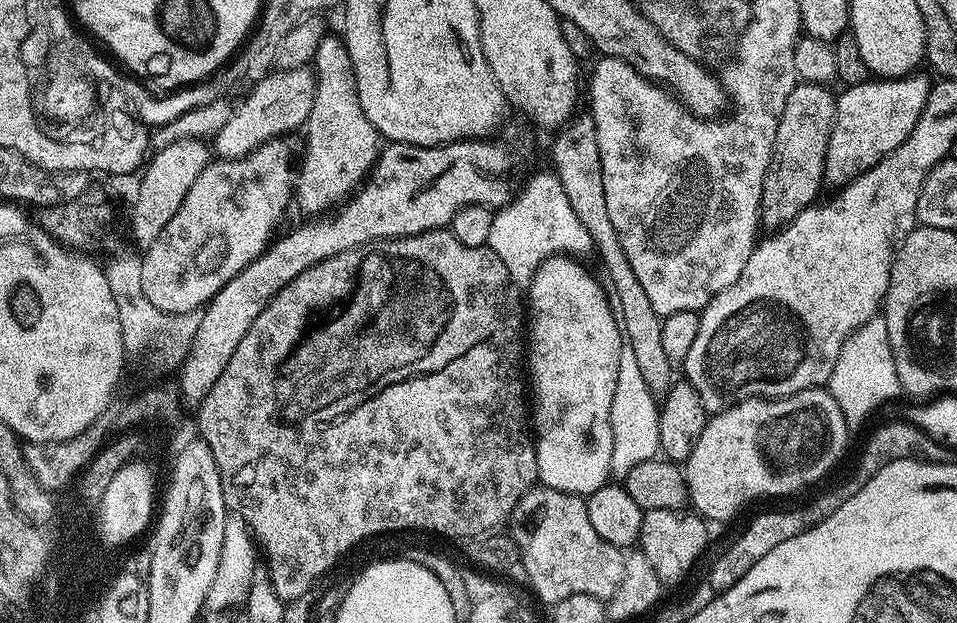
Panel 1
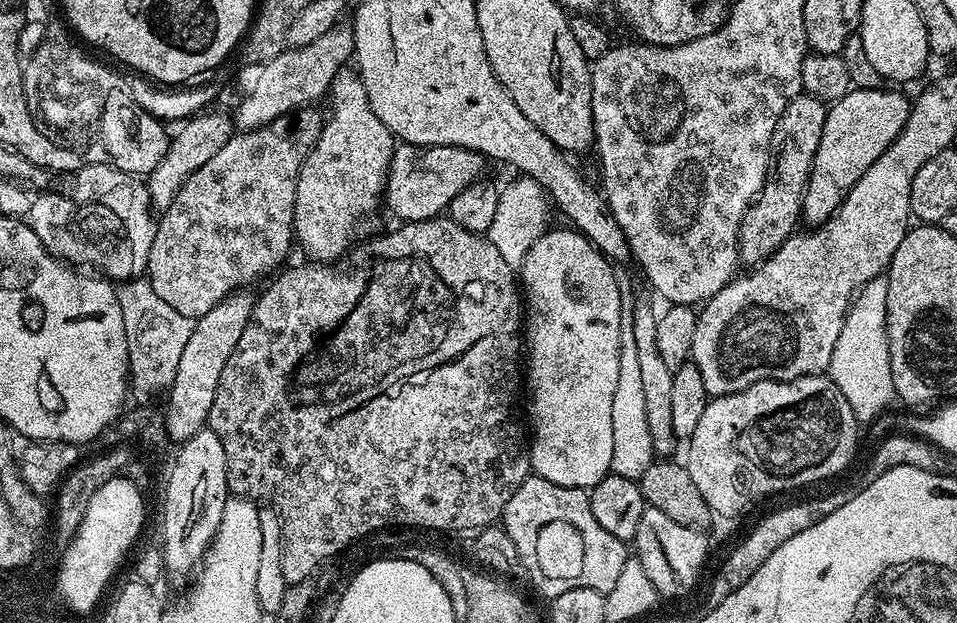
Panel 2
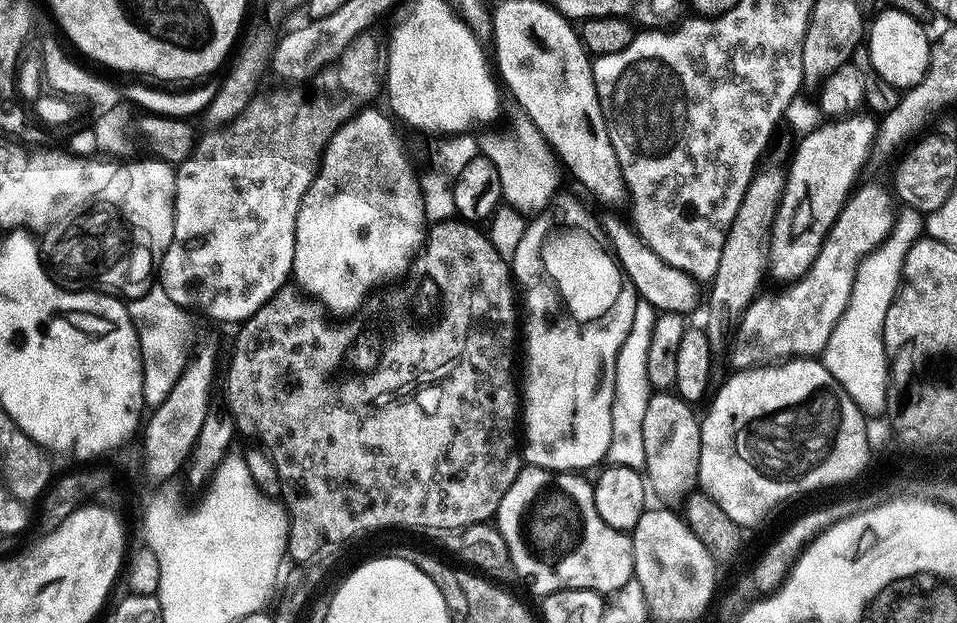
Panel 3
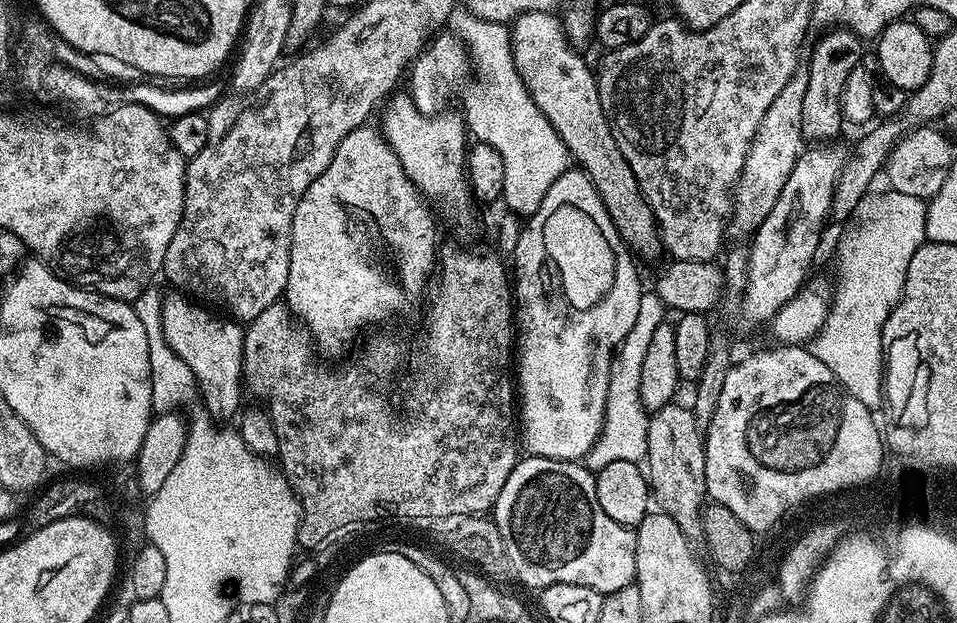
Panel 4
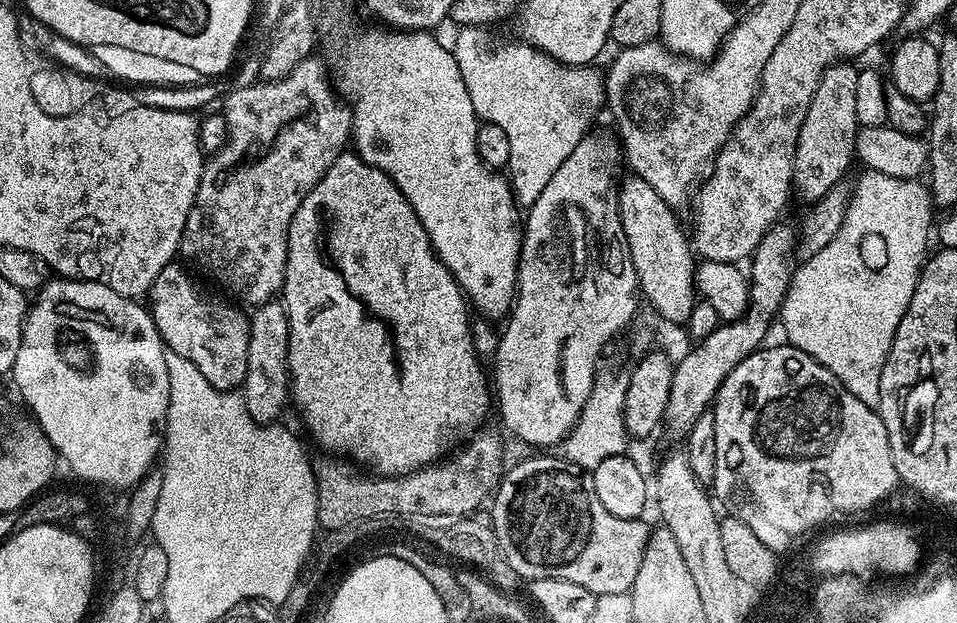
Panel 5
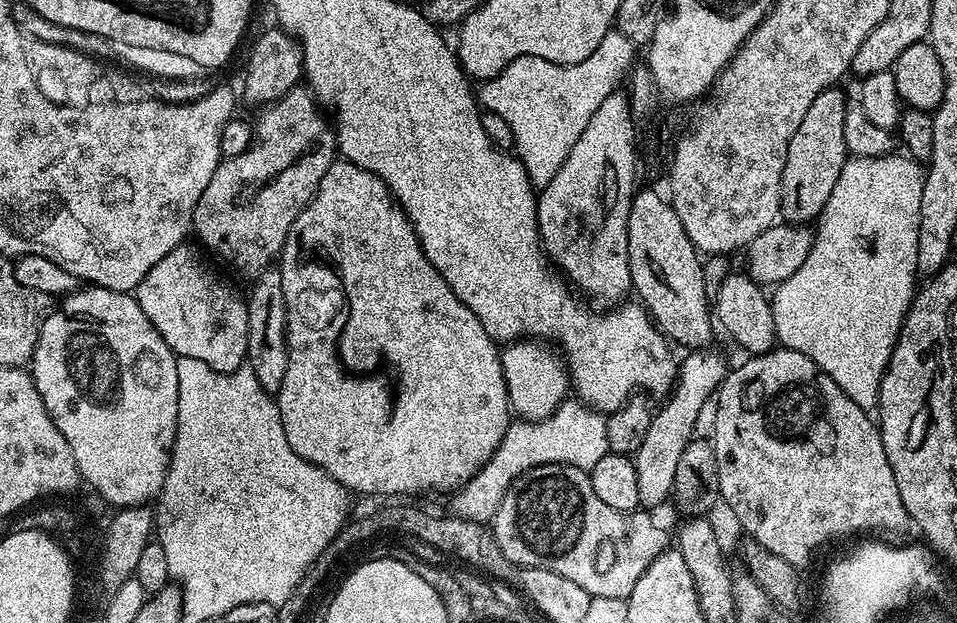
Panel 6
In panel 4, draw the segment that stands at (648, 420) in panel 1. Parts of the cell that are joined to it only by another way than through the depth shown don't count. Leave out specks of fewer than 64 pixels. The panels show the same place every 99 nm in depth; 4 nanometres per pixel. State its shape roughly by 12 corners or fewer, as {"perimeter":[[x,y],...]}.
{"perimeter":[[655,291],[613,355],[602,430],[593,474],[648,455],[642,358],[666,305]]}

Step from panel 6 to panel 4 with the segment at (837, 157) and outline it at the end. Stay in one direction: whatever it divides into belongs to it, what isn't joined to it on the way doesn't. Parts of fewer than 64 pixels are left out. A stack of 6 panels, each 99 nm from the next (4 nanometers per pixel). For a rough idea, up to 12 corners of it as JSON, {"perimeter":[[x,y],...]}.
{"perimeter":[[843,26],[812,48],[802,134],[832,142],[842,90],[861,67],[861,37]]}

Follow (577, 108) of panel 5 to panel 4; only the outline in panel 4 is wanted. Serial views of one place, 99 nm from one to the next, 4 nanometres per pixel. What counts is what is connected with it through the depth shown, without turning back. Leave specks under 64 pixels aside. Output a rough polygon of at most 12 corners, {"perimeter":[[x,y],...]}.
{"perimeter":[[458,6],[446,25],[476,81],[467,131],[506,166],[504,205],[521,218],[569,171],[538,110],[508,24]]}

